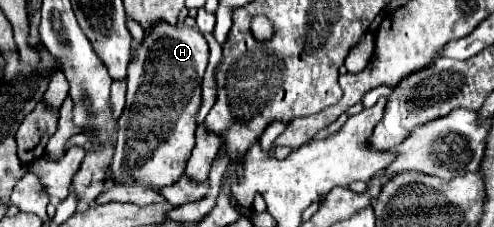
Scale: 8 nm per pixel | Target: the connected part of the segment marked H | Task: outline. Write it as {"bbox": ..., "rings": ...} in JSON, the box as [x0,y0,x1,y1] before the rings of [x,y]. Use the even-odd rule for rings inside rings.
{"bbox":[111,22,209,188],"rings":[[[159,22],[159,26],[151,26],[145,30],[145,38],[139,46],[133,48],[133,60],[129,62],[127,72],[127,104],[123,114],[117,120],[117,142],[115,156],[111,162],[113,178],[117,182],[141,182],[149,188],[161,188],[175,182],[191,156],[195,146],[195,116],[199,112],[199,82],[203,80],[203,72],[207,68],[209,48],[203,34],[197,28],[189,26],[167,26],[167,22]]]}

